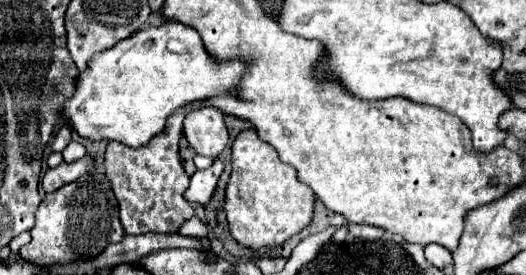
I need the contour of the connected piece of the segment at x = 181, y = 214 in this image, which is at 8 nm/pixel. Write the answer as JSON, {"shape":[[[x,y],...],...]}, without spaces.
{"shape":[[[179,110],[173,114],[167,122],[167,130],[157,134],[147,146],[143,148],[129,148],[121,142],[109,142],[105,152],[105,170],[107,178],[111,182],[111,188],[115,192],[115,198],[119,202],[119,218],[125,228],[125,234],[149,234],[149,232],[161,232],[161,234],[173,234],[179,232],[179,228],[193,216],[193,206],[183,200],[183,192],[189,186],[189,176],[181,166],[179,160],[179,141],[183,134],[183,120],[189,110]]]}

